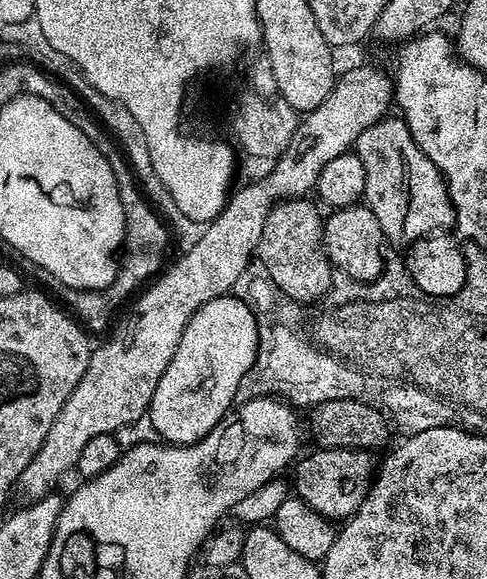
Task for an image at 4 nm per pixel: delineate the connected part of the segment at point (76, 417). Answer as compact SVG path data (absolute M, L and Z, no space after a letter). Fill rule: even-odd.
M359 65L356 69L345 70L344 73L342 70L336 76L333 91L329 91L325 103L321 103L321 107L317 107L312 113L302 114L296 134L293 135L284 153L273 161L270 166L272 169L260 181L255 181L244 189L236 188L230 194L226 207L213 220L206 222L199 236L188 244L191 246L172 265L170 262L130 302L129 308L106 334L107 341L101 342L100 345L98 342L97 347L92 348L89 367L85 367L81 383L73 387L73 395L65 399L65 407L61 407L53 427L49 427L45 443L41 443L41 449L37 451L29 467L21 471L17 482L17 493L24 497L22 499L24 502L36 501L52 492L56 488L55 484L67 472L75 469L77 459L81 459L81 450L85 447L85 443L89 443L89 439L106 433L118 434L119 429L141 420L142 417L144 420L148 416L153 391L157 391L157 383L161 383L161 375L165 375L165 367L169 367L169 359L173 359L189 319L205 303L228 296L234 290L237 279L248 272L247 264L256 256L261 231L265 227L271 206L279 204L280 201L306 198L310 194L307 192L310 189L312 192L318 186L319 176L321 171L325 171L325 166L332 159L337 159L337 155L348 152L361 135L361 131L365 131L365 127L373 127L373 123L388 116L390 109L387 108L392 108L394 95L395 86L390 72L382 73L371 65Z

